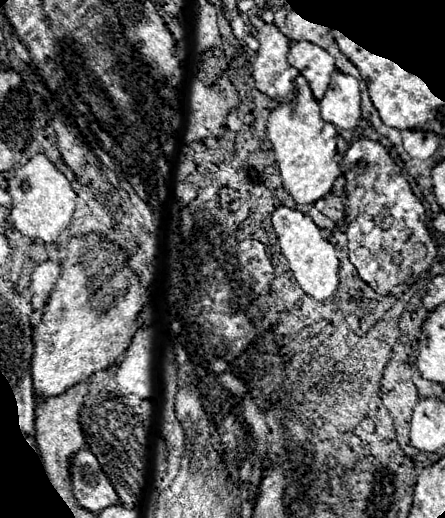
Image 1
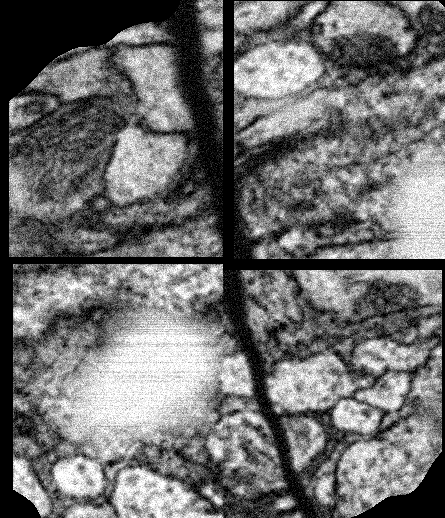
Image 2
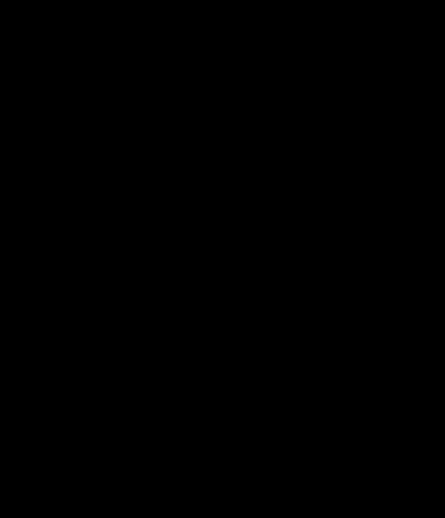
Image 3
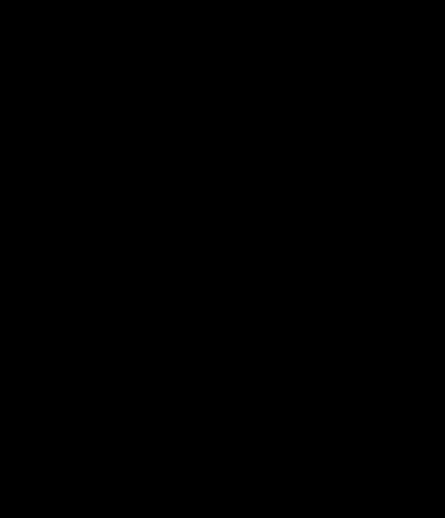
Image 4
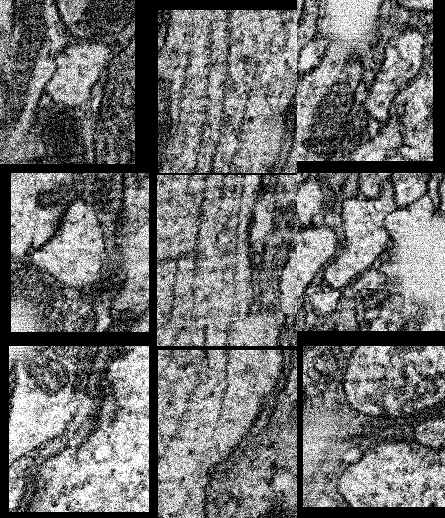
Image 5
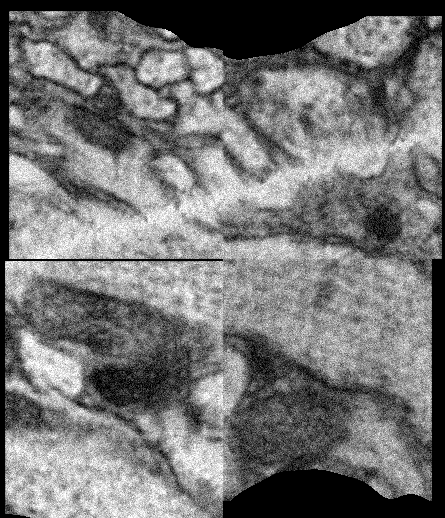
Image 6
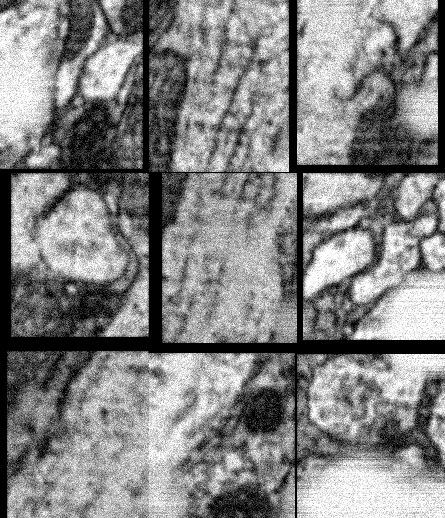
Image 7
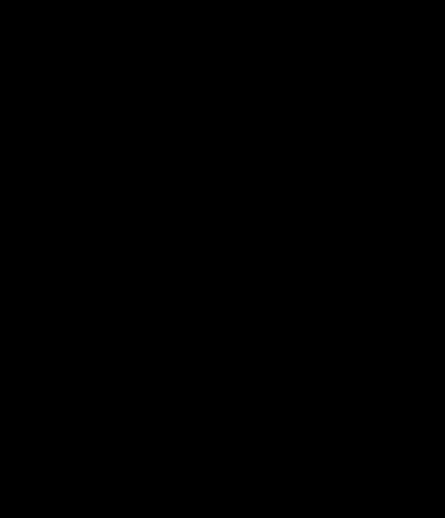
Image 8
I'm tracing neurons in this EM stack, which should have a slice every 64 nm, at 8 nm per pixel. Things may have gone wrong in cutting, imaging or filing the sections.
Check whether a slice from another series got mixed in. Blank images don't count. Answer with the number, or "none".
none

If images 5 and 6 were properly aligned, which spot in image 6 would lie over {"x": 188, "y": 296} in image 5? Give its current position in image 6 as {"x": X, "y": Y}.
{"x": 255, "y": 268}

